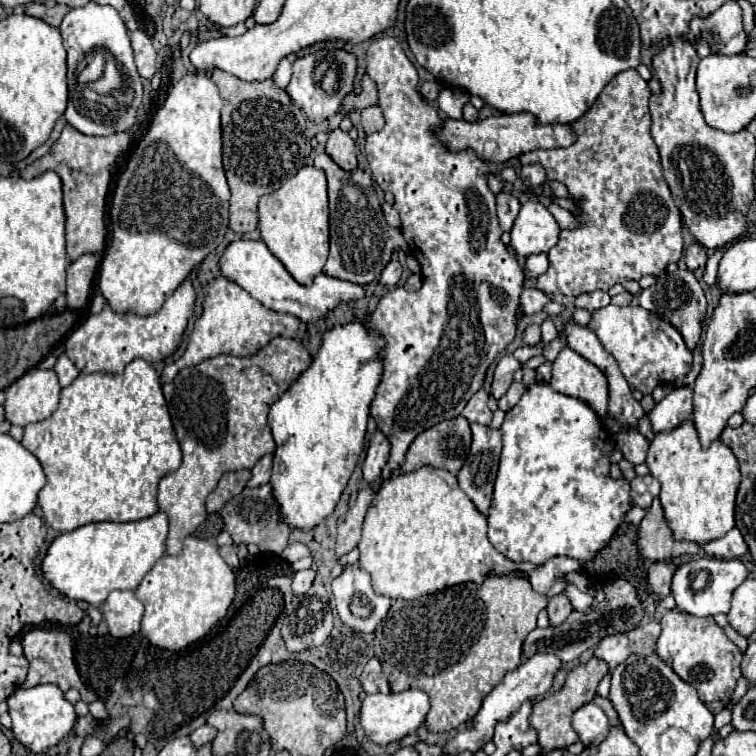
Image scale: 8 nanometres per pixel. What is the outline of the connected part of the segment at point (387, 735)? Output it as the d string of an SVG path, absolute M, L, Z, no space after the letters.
M408 689L402 693L388 693L388 695L382 695L382 693L366 695L360 707L360 723L370 741L386 747L388 743L400 741L408 733L416 731L422 725L428 709L430 709L428 695L418 689Z

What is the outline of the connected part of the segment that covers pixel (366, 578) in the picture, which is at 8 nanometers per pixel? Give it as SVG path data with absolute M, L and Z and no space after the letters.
M358 565L346 567L344 573L332 581L332 593L336 599L336 609L338 609L340 621L360 633L372 633L390 609L390 599L374 593L370 575L366 571L362 571Z

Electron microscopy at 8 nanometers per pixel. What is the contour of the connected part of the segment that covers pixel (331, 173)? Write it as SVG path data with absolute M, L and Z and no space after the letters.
M326 153L316 155L314 167L320 167L328 177L330 257L324 265L324 273L336 279L358 283L358 285L372 283L390 263L390 257L396 249L408 252L410 247L401 230L388 227L388 223L384 221L380 201L368 173L364 173L362 169L344 171Z

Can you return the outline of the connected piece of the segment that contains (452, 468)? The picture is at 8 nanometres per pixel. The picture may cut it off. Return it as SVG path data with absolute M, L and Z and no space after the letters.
M456 417L456 419L450 419L450 421L440 421L440 423L436 423L436 427L430 427L428 431L422 431L412 441L412 447L408 447L408 451L406 451L404 465L400 465L392 475L410 473L410 471L416 471L416 469L420 469L424 465L432 465L436 469L446 469L452 475L458 475L460 467L464 465L464 459L468 457L470 443L472 443L470 423L464 417Z

